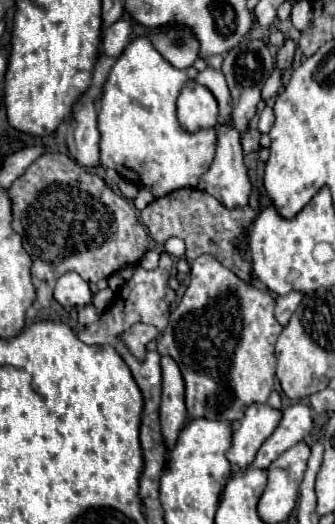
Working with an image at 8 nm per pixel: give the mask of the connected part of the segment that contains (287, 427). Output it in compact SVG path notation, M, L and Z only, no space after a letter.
M302 402L288 406L274 434L266 438L264 444L260 446L254 458L254 466L268 468L270 462L274 462L284 450L302 442L310 432L312 432L312 408Z

